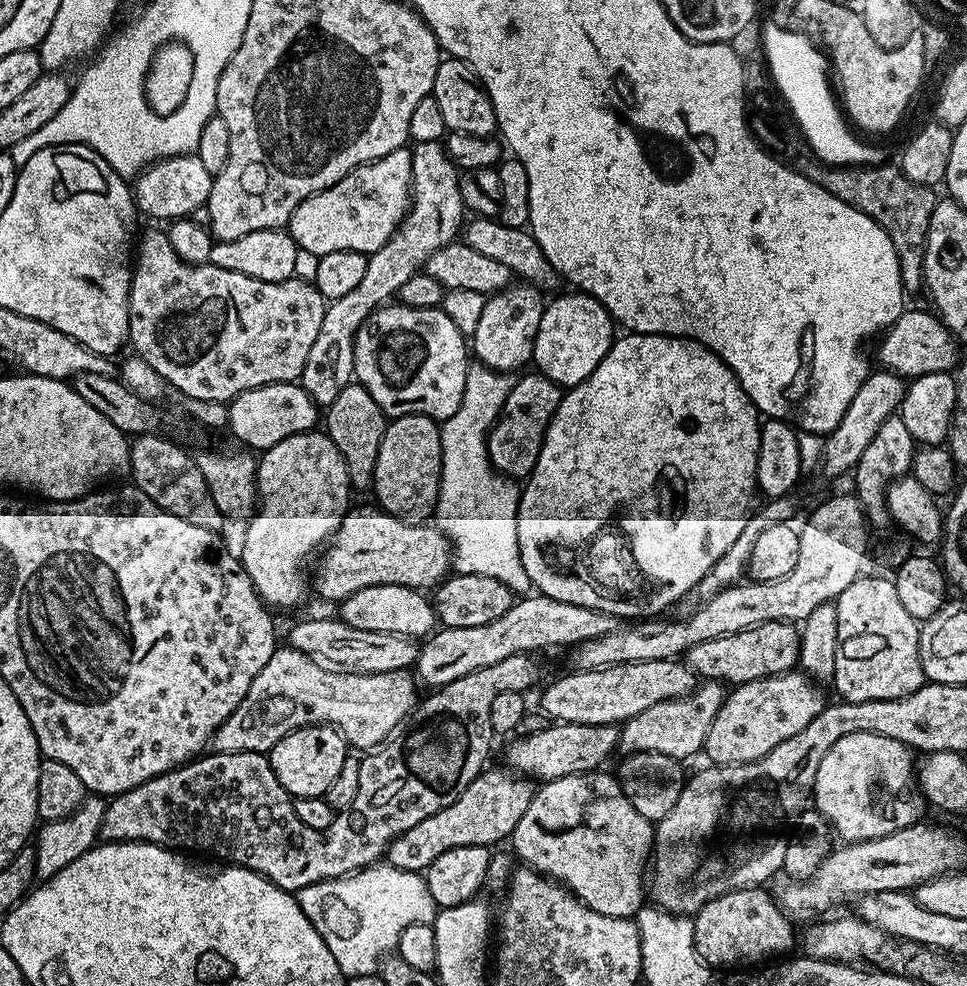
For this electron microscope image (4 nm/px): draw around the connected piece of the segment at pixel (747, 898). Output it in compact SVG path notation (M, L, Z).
M765 889L720 896L693 917L696 955L711 969L729 969L734 962L762 962L785 955L794 944L793 921Z

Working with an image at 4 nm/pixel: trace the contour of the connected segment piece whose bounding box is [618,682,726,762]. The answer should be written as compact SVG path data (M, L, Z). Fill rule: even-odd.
M704 682L677 700L663 700L650 706L650 710L642 710L642 714L624 721L619 729L619 751L624 754L653 752L681 762L687 761L687 756L703 749L706 734L710 732L710 722L714 722L714 714L718 714L725 695L723 683Z

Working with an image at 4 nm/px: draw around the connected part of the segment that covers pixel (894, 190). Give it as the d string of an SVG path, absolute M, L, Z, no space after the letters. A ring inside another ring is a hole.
M816 164L808 169L807 175L810 180L822 186L828 193L834 194L840 201L853 205L855 209L863 210L872 220L878 221L880 227L887 230L896 257L899 259L900 281L903 282L905 293L912 294L912 292L921 291L924 278L925 236L928 233L930 217L938 199L937 193L934 194L935 191L927 185L910 182L895 165L875 165L876 176L880 176L880 180L876 180L876 184L872 184L872 188L868 188L868 176L872 176L872 166L825 166ZM856 180L860 180L860 184L864 184L864 192L860 192L860 188L856 188Z

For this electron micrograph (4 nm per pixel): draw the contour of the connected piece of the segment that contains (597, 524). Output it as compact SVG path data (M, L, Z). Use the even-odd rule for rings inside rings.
M624 334L615 341L612 349L598 362L598 366L584 381L575 386L569 387L563 393L558 410L550 422L550 426L544 435L542 450L538 454L538 462L534 470L526 477L520 493L520 509L518 510L518 550L520 551L520 561L530 578L532 588L541 596L549 596L558 602L570 602L574 606L586 606L587 608L600 608L600 599L608 600L612 596L612 588L608 584L592 584L589 577L585 575L580 579L580 584L575 584L572 580L563 580L552 576L546 567L546 554L544 547L548 540L581 540L587 545L592 539L615 518L616 524L620 527L622 535L628 539L628 544L621 548L612 548L608 552L608 569L604 576L612 584L617 584L620 588L632 588L632 604L636 608L644 608L648 618L655 617L663 608L668 608L671 604L676 604L684 595L691 593L702 582L702 578L734 546L734 541L738 539L738 534L746 530L748 517L754 511L758 489L756 486L756 467L758 466L758 442L760 441L760 426L762 423L761 413L756 411L752 404L752 399L742 390L738 378L731 372L724 363L714 355L704 344L700 344L691 338L682 336L642 336L639 334Z

